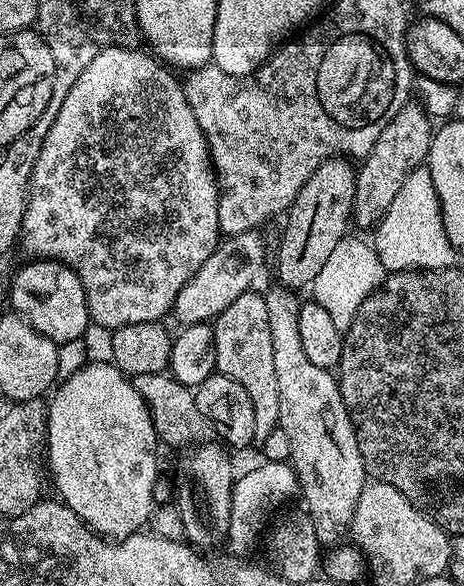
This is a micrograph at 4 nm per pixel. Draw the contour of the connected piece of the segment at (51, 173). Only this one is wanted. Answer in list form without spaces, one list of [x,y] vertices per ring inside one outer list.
[[[106,46],[99,50],[97,56],[77,76],[77,84],[69,88],[69,96],[65,96],[65,104],[61,104],[61,112],[57,112],[57,120],[53,120],[53,128],[45,136],[45,144],[41,144],[41,154],[33,164],[31,187],[25,195],[23,207],[23,223],[19,228],[18,245],[27,256],[38,260],[50,258],[63,262],[81,280],[81,288],[85,288],[87,311],[91,314],[94,325],[104,326],[107,332],[125,324],[141,324],[142,322],[157,322],[172,311],[174,300],[181,288],[190,280],[201,264],[213,255],[221,241],[219,228],[219,187],[217,179],[209,165],[207,141],[193,116],[192,109],[185,100],[185,94],[180,79],[158,58],[152,56],[146,49],[128,48],[126,46]]]

